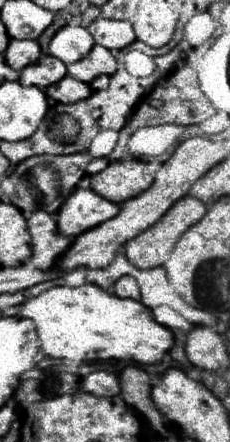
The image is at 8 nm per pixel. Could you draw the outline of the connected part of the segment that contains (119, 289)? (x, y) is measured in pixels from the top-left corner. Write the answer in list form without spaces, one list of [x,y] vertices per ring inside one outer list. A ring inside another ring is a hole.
[[[129,275],[121,277],[121,279],[115,283],[113,291],[115,291],[115,295],[119,295],[119,297],[129,297],[129,299],[135,299],[135,301],[141,299],[139,285],[137,285],[137,281],[135,281],[133,277],[129,277]]]

